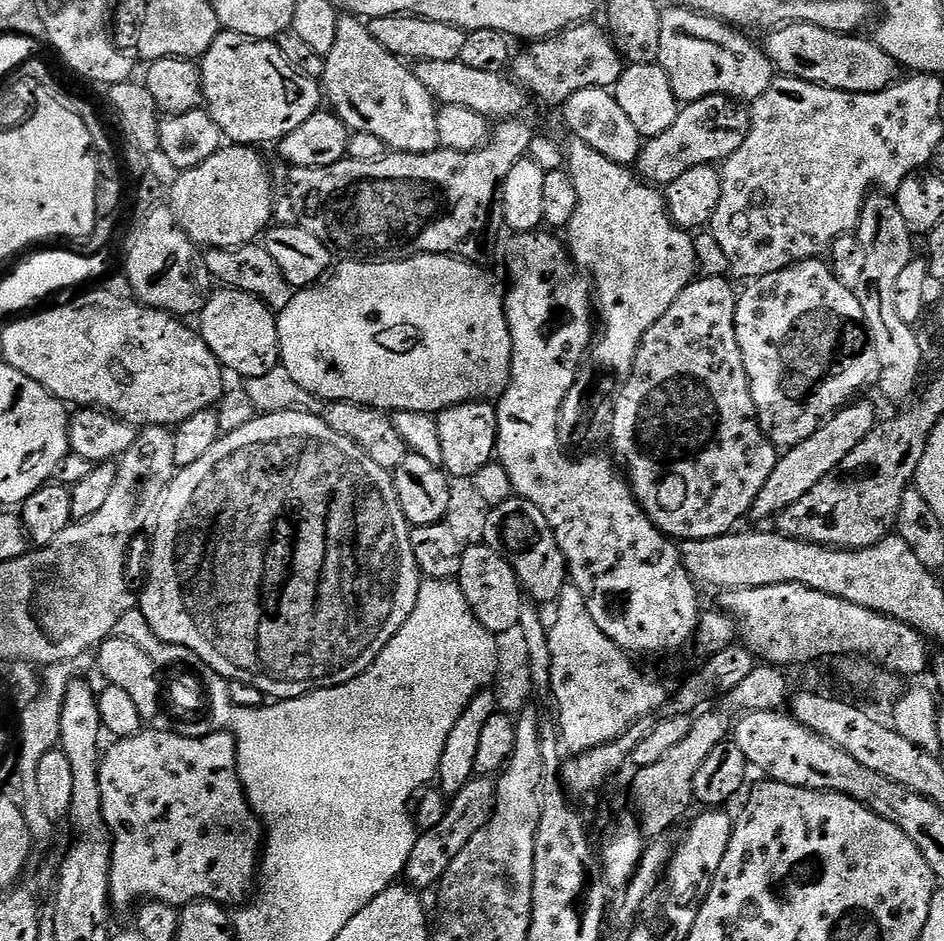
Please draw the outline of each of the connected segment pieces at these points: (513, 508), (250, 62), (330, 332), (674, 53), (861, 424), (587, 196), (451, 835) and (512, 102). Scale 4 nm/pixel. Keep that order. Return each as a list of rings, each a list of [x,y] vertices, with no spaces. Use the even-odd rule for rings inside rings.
[[[512,494],[508,500],[501,502],[501,504],[489,507],[486,513],[483,543],[487,544],[488,548],[494,550],[499,556],[506,558],[506,562],[514,570],[517,582],[520,583],[523,595],[529,601],[540,606],[551,605],[557,600],[559,591],[569,579],[568,563],[558,546],[558,538],[554,538],[554,530],[550,526],[550,522],[546,522],[542,510],[538,510],[538,506],[534,506],[534,502]]]
[[[221,30],[199,66],[206,111],[233,145],[275,145],[321,111],[321,85],[299,76],[272,40],[250,40],[237,32]]]
[[[410,256],[407,260],[340,263],[337,263],[323,280],[299,289],[290,298],[290,306],[286,306],[286,310],[278,313],[276,325],[280,339],[282,366],[290,370],[290,378],[294,378],[294,382],[298,382],[302,390],[310,390],[310,394],[319,396],[325,402],[345,400],[364,404],[368,408],[379,408],[380,411],[389,414],[402,410],[439,414],[442,409],[455,404],[468,404],[472,400],[491,401],[499,397],[500,393],[508,387],[512,369],[512,343],[504,313],[506,292],[502,284],[500,288],[499,282],[486,269],[472,264],[476,262],[471,259],[459,256]]]
[[[664,8],[660,13],[660,22],[658,63],[668,75],[670,86],[681,105],[693,104],[707,96],[727,96],[737,102],[751,102],[766,94],[774,79],[772,63],[763,47],[757,41],[755,44],[747,40],[743,31],[685,8]]]
[[[853,399],[835,416],[825,420],[814,434],[810,434],[810,438],[806,438],[806,442],[787,449],[777,459],[774,474],[766,478],[766,486],[762,486],[754,498],[751,519],[764,520],[767,516],[772,518],[786,506],[794,506],[802,494],[814,490],[814,486],[818,486],[818,482],[822,482],[822,478],[826,478],[826,474],[830,474],[830,470],[834,470],[838,462],[850,454],[850,450],[854,450],[854,446],[858,446],[872,433],[878,423],[876,408],[870,401],[860,399]]]
[[[573,139],[571,141],[572,149],[569,147],[566,152],[566,171],[570,179],[574,182],[574,191],[578,194],[578,206],[574,209],[574,216],[570,218],[566,229],[566,247],[579,269],[582,269],[590,277],[590,283],[594,289],[594,304],[598,309],[598,320],[604,323],[604,329],[599,329],[598,335],[595,337],[594,343],[587,353],[586,359],[581,363],[577,373],[574,386],[570,386],[570,390],[566,394],[566,398],[560,406],[560,417],[556,423],[556,433],[560,436],[561,445],[565,449],[580,448],[583,444],[592,444],[600,435],[607,433],[610,428],[612,419],[612,405],[614,397],[618,391],[618,381],[627,380],[634,366],[634,358],[638,346],[642,342],[642,338],[646,334],[646,330],[650,330],[650,326],[654,326],[654,322],[658,322],[658,318],[662,318],[662,314],[666,314],[666,310],[670,310],[670,306],[674,306],[674,298],[678,298],[678,294],[682,294],[682,290],[686,290],[686,286],[697,279],[696,272],[696,248],[692,245],[691,231],[678,227],[673,223],[668,213],[668,203],[664,200],[664,192],[659,187],[653,186],[640,179],[639,175],[633,172],[631,167],[623,164],[616,164],[610,158],[606,158],[602,154],[598,154],[598,150],[594,150],[590,146],[586,146],[586,142]]]
[[[474,778],[466,786],[462,786],[460,793],[451,797],[447,801],[448,809],[438,822],[438,826],[425,828],[419,833],[414,842],[414,850],[410,850],[408,865],[404,867],[403,879],[407,881],[413,889],[428,888],[439,885],[440,879],[446,874],[450,862],[458,858],[458,853],[462,851],[462,846],[486,826],[486,822],[492,816],[492,807],[496,805],[496,793],[494,784],[488,778]]]
[[[460,60],[450,62],[419,61],[414,71],[418,82],[430,90],[432,99],[437,105],[464,106],[474,114],[487,116],[493,121],[512,120],[520,118],[527,106],[529,97],[521,85],[513,82],[507,75],[486,70],[473,70],[470,66],[462,66]],[[528,99],[528,100],[527,100]]]

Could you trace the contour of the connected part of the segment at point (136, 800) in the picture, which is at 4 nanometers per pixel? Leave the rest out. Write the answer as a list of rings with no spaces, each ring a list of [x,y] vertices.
[[[142,730],[138,734],[133,736],[127,736],[121,740],[112,742],[109,748],[103,749],[100,757],[100,769],[98,770],[98,786],[100,787],[100,793],[102,794],[102,814],[104,815],[104,821],[106,826],[112,832],[112,865],[110,866],[109,882],[108,882],[108,894],[113,905],[116,904],[120,908],[124,908],[127,904],[135,905],[137,902],[143,902],[145,900],[160,900],[164,904],[170,904],[173,906],[183,906],[186,904],[192,904],[195,900],[212,900],[215,904],[222,904],[225,906],[240,906],[249,899],[250,893],[253,891],[254,885],[258,879],[258,865],[262,859],[262,825],[256,813],[252,811],[251,806],[248,804],[248,799],[244,793],[244,787],[240,784],[240,776],[236,772],[236,737],[232,735],[231,731],[224,730],[224,732],[212,732],[209,736],[203,736],[203,734],[197,734],[195,736],[179,736],[174,734],[171,730],[164,730],[164,732],[148,732],[148,730]]]

